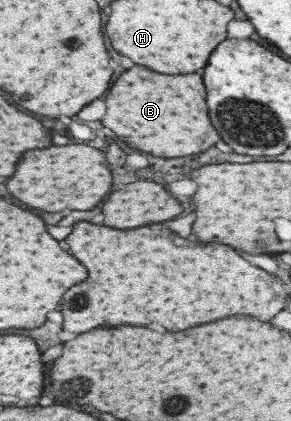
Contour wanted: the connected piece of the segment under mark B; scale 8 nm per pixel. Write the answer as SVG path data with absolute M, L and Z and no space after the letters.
M138 65L130 67L112 83L104 97L104 105L106 113L102 125L128 147L146 151L154 157L170 159L194 155L220 139L208 121L204 87L196 73L158 75Z

